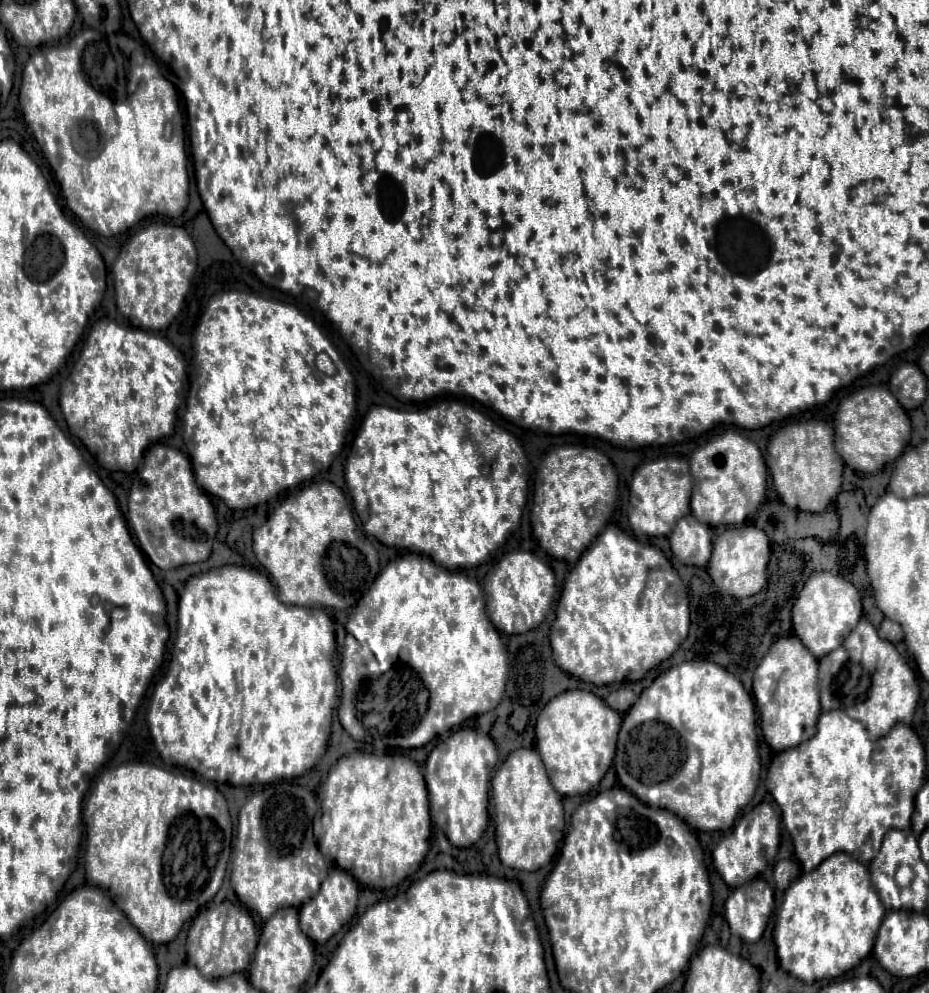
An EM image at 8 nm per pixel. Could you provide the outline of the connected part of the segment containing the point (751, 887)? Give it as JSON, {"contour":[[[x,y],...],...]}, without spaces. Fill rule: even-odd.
{"contour":[[[752,880],[736,888],[726,900],[730,932],[746,942],[756,942],[772,914],[774,892],[764,880]]]}

